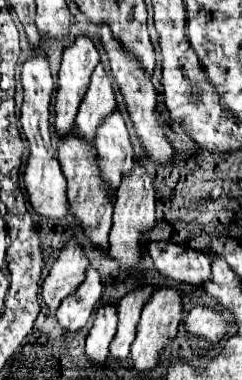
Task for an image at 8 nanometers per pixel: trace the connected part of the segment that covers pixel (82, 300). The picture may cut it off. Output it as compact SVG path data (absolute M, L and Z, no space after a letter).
M88 267L86 281L76 289L74 295L66 297L66 301L62 301L62 305L58 307L58 323L68 331L78 331L80 327L84 327L102 297L102 289L104 285L98 271L94 267Z

